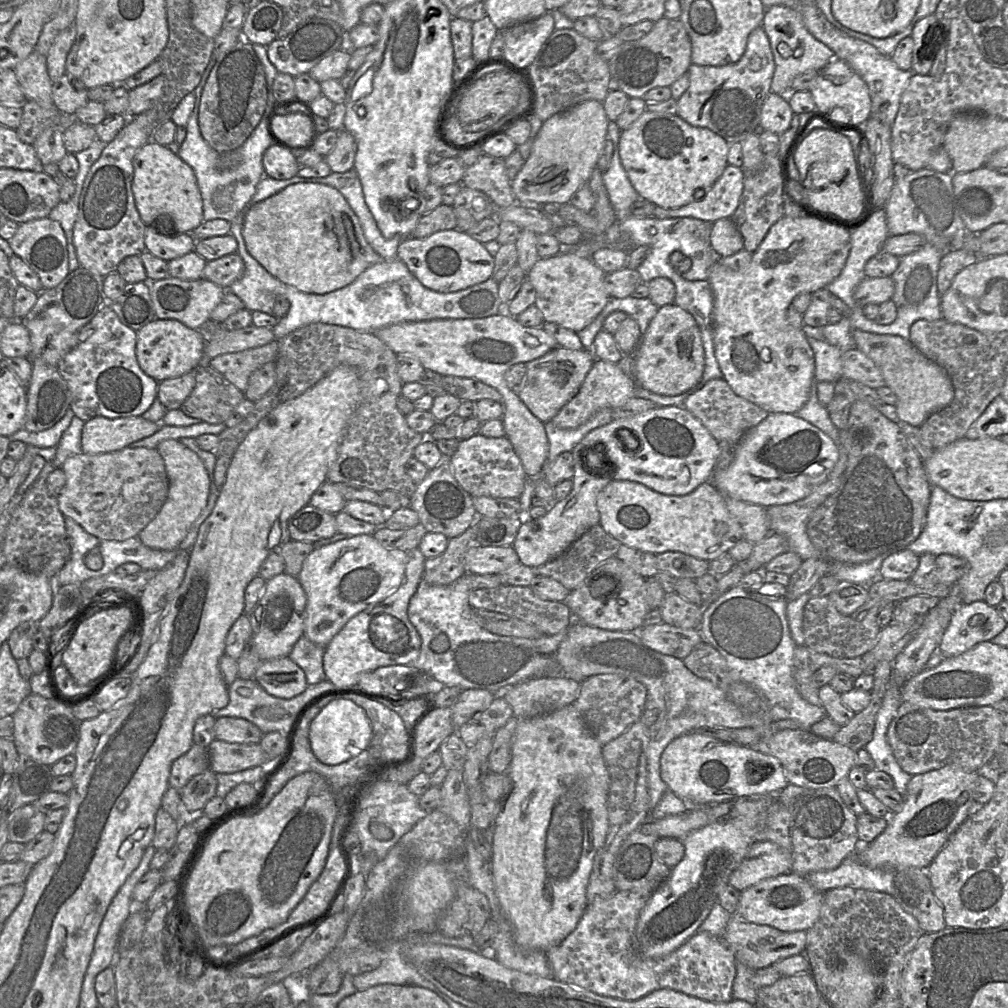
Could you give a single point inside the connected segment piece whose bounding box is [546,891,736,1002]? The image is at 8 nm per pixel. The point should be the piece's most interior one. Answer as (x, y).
(599, 955)

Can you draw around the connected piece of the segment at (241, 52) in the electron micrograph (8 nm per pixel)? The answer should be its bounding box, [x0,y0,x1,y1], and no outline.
[198,38,267,152]

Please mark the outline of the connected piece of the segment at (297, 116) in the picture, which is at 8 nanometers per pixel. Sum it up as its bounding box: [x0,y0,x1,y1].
[272,111,311,148]

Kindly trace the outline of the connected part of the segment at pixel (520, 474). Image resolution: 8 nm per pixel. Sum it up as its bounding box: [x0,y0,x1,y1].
[451,434,527,498]

